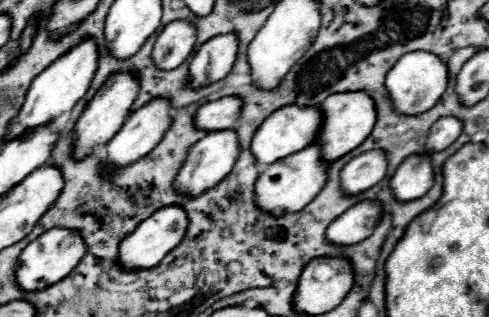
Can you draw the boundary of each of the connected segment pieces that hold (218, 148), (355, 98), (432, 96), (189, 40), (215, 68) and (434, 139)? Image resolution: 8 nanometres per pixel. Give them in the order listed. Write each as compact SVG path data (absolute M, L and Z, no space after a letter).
M222 129L222 131L210 131L204 139L200 139L192 149L190 155L186 159L186 163L182 165L182 169L178 171L176 177L176 189L180 189L182 193L188 195L200 195L206 189L214 187L220 179L224 179L224 175L228 175L236 163L236 159L240 157L240 143L238 143L238 135L234 129Z
M364 89L334 93L320 105L320 109L324 113L324 123L322 123L322 131L316 139L316 143L322 145L322 159L324 161L336 161L338 157L356 149L370 135L372 127L376 125L376 117L378 117L376 103L374 103L372 95Z
M414 51L406 53L388 73L386 87L390 91L390 97L394 101L394 109L404 115L416 115L424 113L430 107L438 103L442 93L448 87L448 65L442 57L430 53L430 51Z
M176 19L160 31L152 51L152 59L160 69L174 69L192 55L194 43L196 43L194 25Z
M238 33L216 35L206 41L190 63L190 77L194 87L210 85L224 79L236 61L238 53Z
M452 115L440 117L428 133L428 149L442 151L442 149L450 147L460 137L462 129L464 129L464 123L458 117L452 117Z

